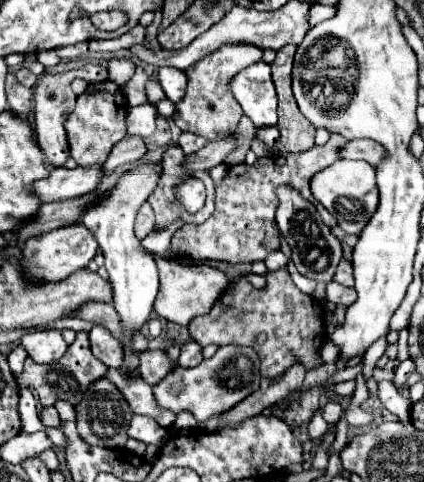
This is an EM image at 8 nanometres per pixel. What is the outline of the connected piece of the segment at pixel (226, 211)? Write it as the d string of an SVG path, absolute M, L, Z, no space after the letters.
M332 135L324 147L312 147L302 153L290 155L270 155L260 157L254 165L234 165L228 169L222 183L216 187L216 209L212 217L200 225L186 223L174 233L171 247L176 256L190 255L194 259L214 259L226 263L254 263L264 261L270 251L280 249L280 229L274 221L278 197L276 187L290 185L296 187L304 199L314 199L310 193L310 177L332 165L338 159L338 147L346 139Z

